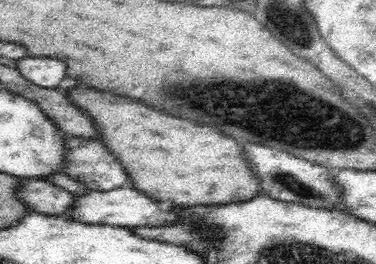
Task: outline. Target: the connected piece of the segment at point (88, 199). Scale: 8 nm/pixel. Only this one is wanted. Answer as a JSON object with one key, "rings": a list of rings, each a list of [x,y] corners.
{"rings":[[[122,186],[108,192],[86,191],[82,196],[78,196],[67,212],[60,213],[59,216],[71,219],[74,222],[88,224],[108,224],[110,226],[120,226],[132,228],[135,226],[162,226],[166,222],[176,222],[176,209],[160,211],[156,207],[157,202],[144,196],[132,186]]]}

